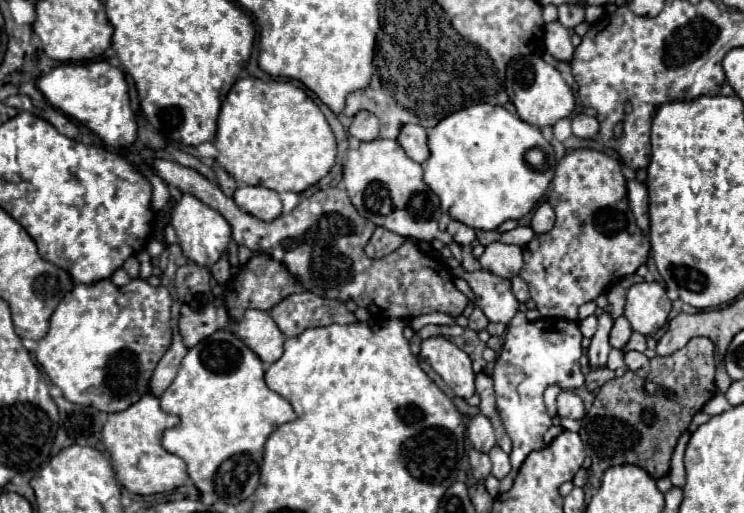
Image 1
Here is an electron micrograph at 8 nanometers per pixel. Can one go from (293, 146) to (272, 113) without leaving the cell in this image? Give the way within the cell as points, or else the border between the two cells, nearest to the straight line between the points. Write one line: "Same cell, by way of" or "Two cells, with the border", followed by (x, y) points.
Same cell, by way of (290, 151)

